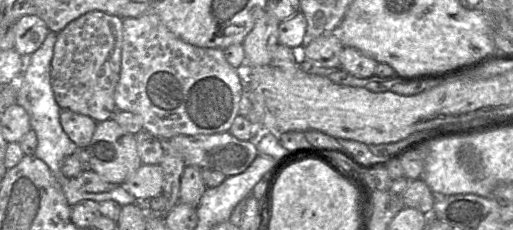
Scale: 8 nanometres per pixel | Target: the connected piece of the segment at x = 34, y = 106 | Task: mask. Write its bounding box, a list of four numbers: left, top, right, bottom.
[16,32,138,206]

